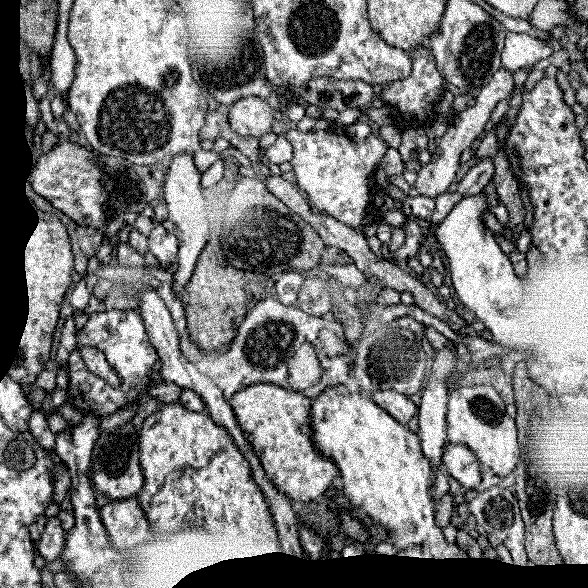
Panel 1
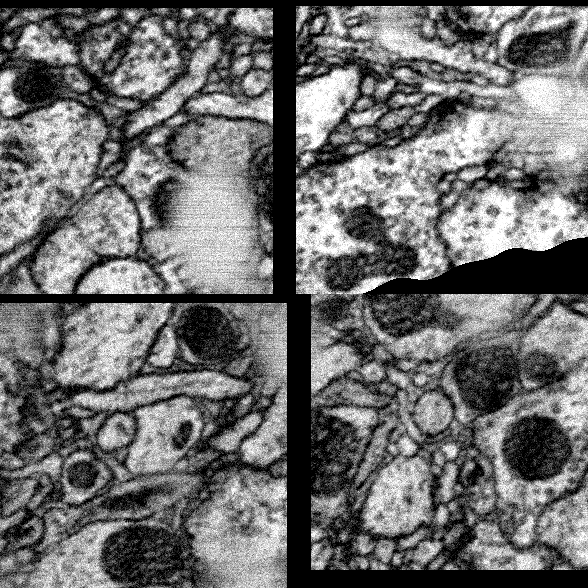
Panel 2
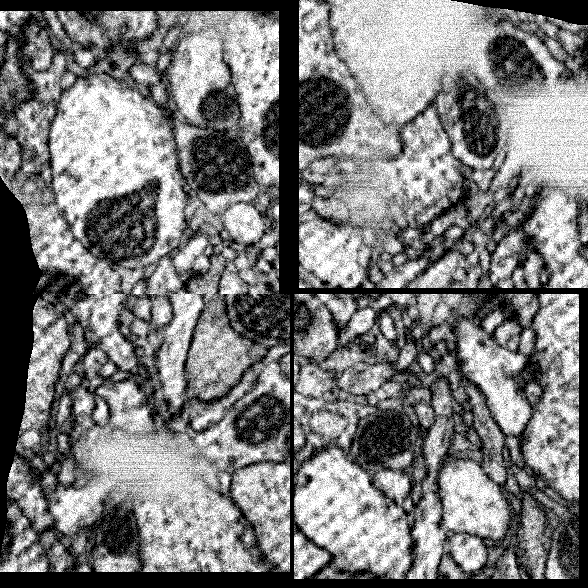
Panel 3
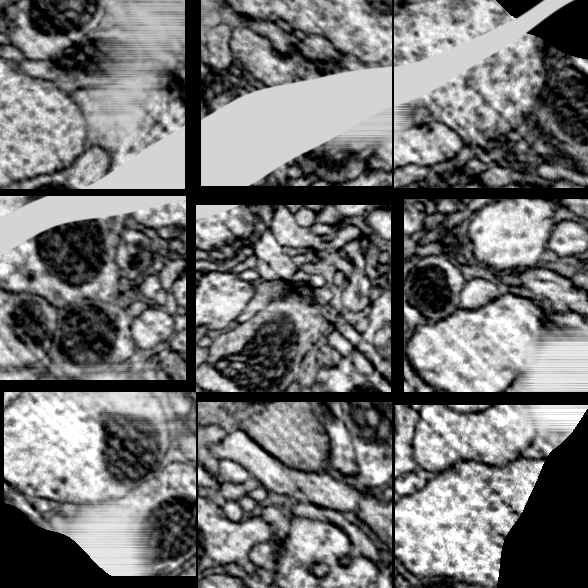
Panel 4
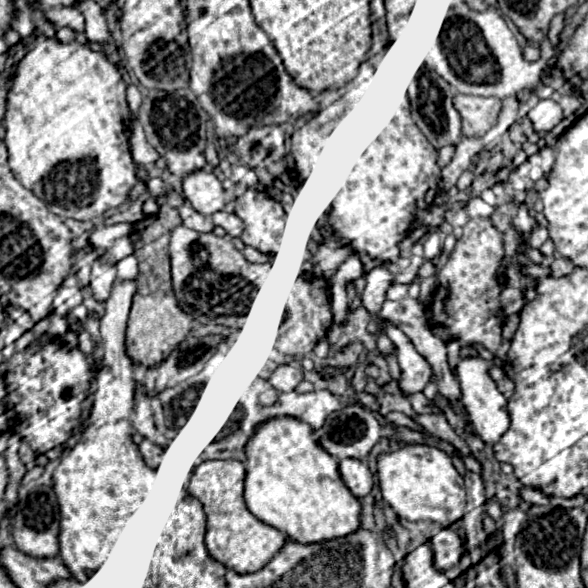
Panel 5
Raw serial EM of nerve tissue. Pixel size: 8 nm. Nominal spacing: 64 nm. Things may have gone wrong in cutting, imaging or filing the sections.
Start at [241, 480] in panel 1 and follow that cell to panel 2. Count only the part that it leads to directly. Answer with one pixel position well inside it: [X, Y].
[35, 166]

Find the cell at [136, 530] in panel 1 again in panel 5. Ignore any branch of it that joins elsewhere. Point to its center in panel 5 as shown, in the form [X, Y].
[31, 576]

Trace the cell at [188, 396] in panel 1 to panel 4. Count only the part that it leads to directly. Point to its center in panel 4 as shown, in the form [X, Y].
[403, 486]

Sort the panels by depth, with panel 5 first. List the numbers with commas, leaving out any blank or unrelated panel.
5, 4, 3, 2, 1

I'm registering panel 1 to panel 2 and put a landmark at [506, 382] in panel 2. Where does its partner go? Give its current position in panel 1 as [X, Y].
[242, 41]

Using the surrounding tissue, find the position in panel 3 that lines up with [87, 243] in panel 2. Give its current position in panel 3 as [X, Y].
[282, 515]

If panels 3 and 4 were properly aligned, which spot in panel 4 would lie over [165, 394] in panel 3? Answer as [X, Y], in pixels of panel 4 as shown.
[319, 500]

